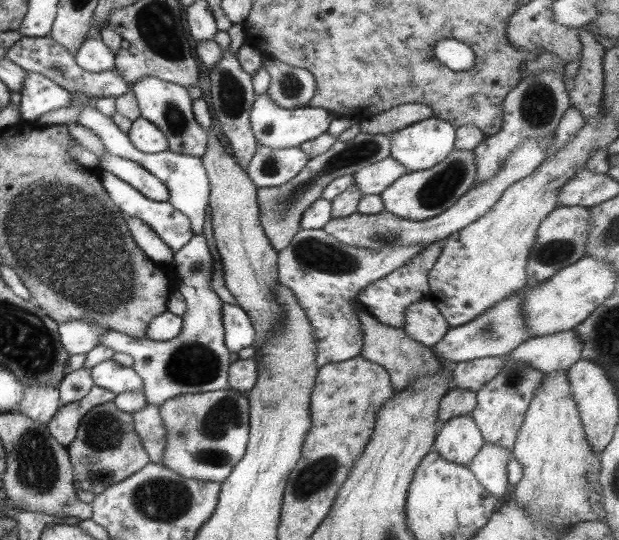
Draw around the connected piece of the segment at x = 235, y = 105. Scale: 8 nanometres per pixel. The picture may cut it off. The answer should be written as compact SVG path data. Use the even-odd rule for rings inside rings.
M216 30L213 40L220 47L222 57L208 69L211 81L209 90L212 111L214 111L214 117L216 117L218 125L220 125L222 135L226 137L226 141L228 141L228 145L230 145L232 157L234 157L236 163L245 171L247 161L252 157L258 144L252 133L250 121L250 108L256 95L253 93L251 75L240 67L235 55L232 55L232 53L228 51L230 47L228 33L226 31Z

